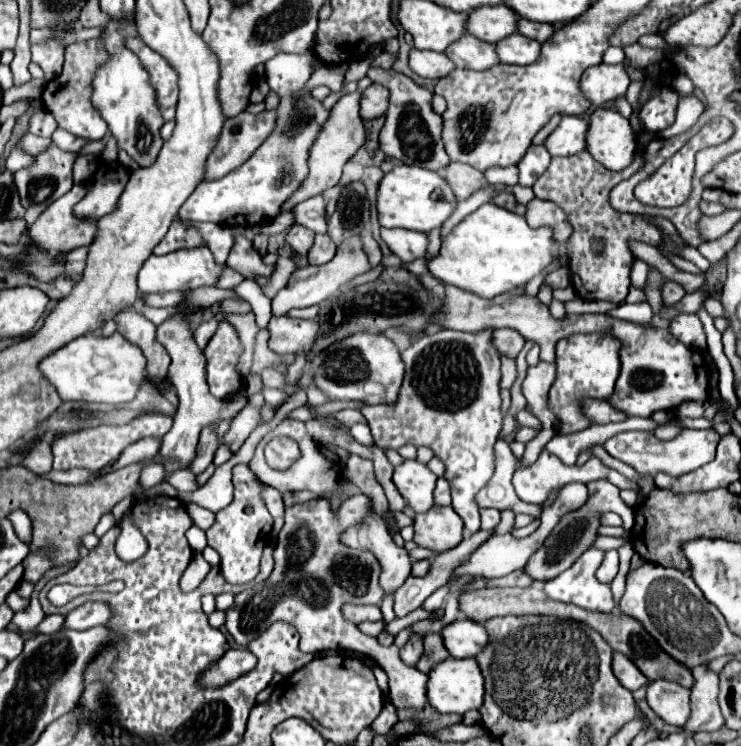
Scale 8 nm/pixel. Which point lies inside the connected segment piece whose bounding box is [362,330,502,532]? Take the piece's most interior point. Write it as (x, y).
(446, 370)

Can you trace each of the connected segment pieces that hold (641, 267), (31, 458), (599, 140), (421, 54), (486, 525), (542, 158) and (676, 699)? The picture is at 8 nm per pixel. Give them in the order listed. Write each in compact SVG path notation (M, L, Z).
M634 260L632 264L632 284L638 288L644 288L646 284L646 276L648 276L648 264L644 260Z
M40 442L22 462L24 468L32 470L34 474L44 474L52 468L52 450L48 442Z
M612 108L592 112L586 150L608 170L628 168L636 158L636 146L636 132L620 112Z
M412 48L410 52L410 68L422 78L444 78L448 72L456 70L446 54L416 48Z
M482 510L482 530L494 530L500 522L500 512L498 510Z
M530 146L526 156L518 164L518 170L520 170L518 184L520 186L532 186L544 174L550 160L552 160L552 156L544 146Z
M656 680L648 686L646 700L650 708L668 724L684 726L690 720L690 690L670 682L670 680Z

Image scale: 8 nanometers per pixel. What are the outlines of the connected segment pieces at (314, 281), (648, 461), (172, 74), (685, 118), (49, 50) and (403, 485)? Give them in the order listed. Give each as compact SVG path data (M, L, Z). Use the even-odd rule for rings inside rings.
M350 236L344 244L338 246L336 256L322 264L322 266L306 266L306 268L298 268L292 272L286 288L282 288L274 298L272 298L272 314L276 316L284 316L288 310L292 308L306 308L306 306L314 306L314 304L322 304L326 298L330 298L342 284L346 284L348 280L352 280L358 274L364 274L370 270L368 264L368 256L362 248L362 238L360 236Z
M712 428L710 430L682 430L670 442L658 440L654 436L654 432L636 430L636 432L620 432L620 434L612 436L612 438L608 438L604 442L604 450L610 456L630 464L642 476L654 476L656 472L668 472L672 476L682 476L682 474L692 472L692 470L708 464L710 460L714 460L718 440L720 440L720 436Z
M140 36L128 38L126 44L128 44L128 48L132 48L138 54L142 64L150 72L150 82L156 88L160 108L176 106L178 104L178 74L176 74L176 70L160 54L152 52L152 48L148 48L140 40Z
M690 96L690 98L680 100L674 124L668 126L666 130L662 130L660 136L662 136L662 138L672 138L672 136L678 136L678 134L690 130L690 128L698 122L698 116L700 116L702 112L704 112L704 106L702 106L702 102L700 102L696 96Z
M58 42L34 44L32 46L32 62L36 62L44 70L46 80L54 80L62 72L64 46L58 44Z
M416 458L404 460L394 468L394 484L414 512L426 512L432 508L436 478L438 476Z

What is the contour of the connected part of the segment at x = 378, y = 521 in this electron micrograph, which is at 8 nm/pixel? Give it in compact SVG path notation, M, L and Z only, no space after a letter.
M372 514L362 524L348 528L348 532L344 532L342 536L342 542L350 548L370 550L378 558L382 566L380 584L384 592L398 590L410 576L410 556L404 548L398 548L394 544L394 540L388 534L386 522L380 516Z

